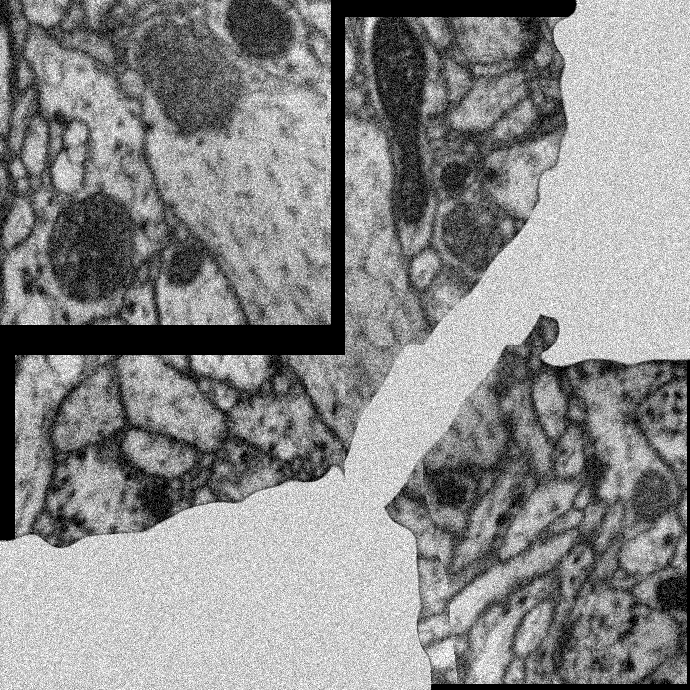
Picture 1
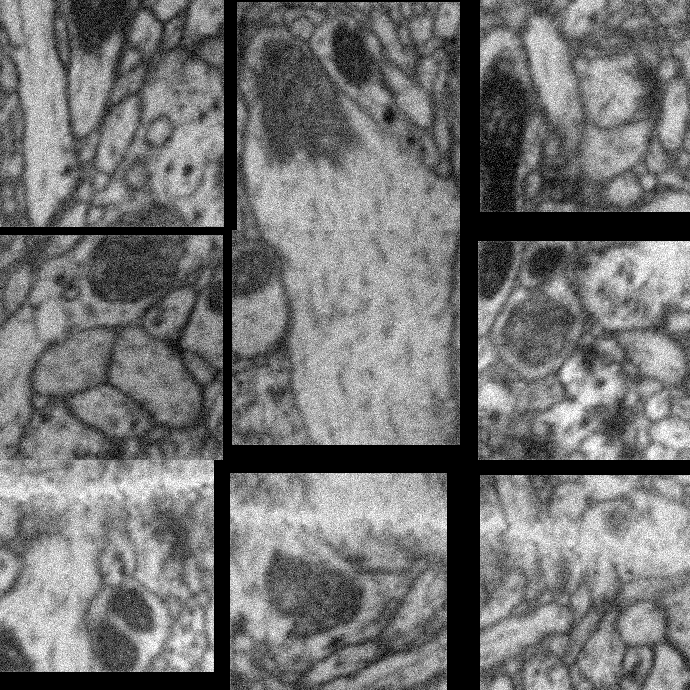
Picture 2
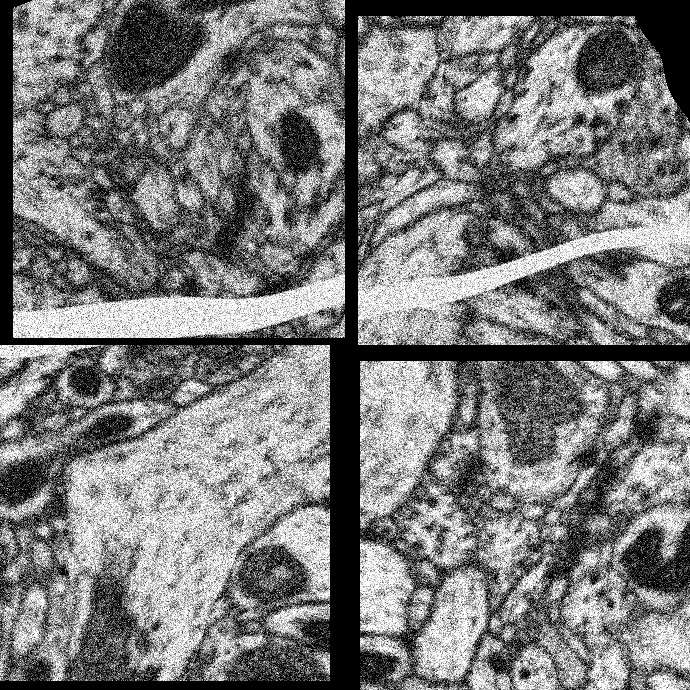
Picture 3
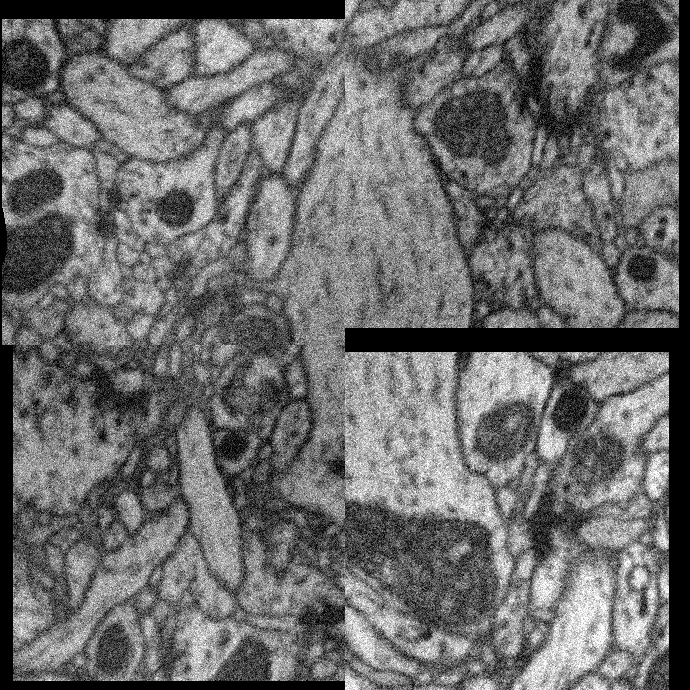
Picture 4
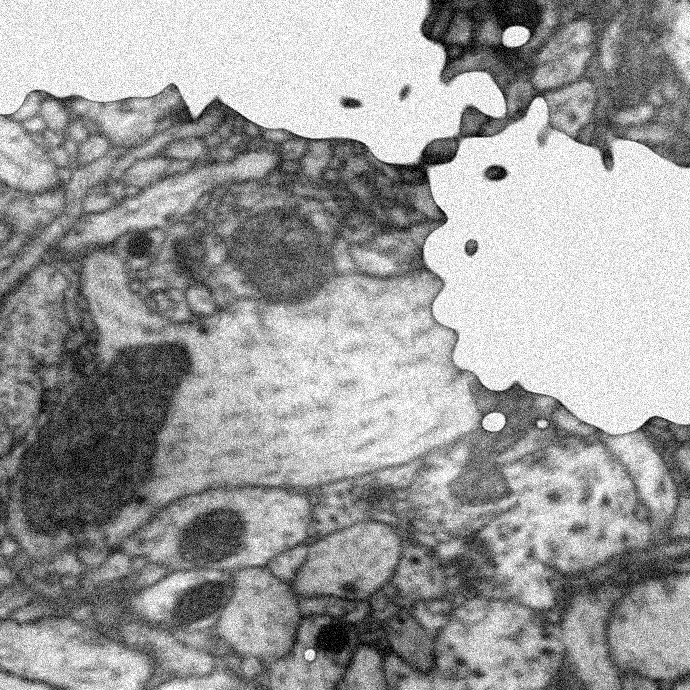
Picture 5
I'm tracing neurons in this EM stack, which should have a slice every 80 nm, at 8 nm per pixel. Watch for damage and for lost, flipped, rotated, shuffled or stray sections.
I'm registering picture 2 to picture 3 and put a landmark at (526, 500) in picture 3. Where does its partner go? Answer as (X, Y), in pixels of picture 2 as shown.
(236, 548)

